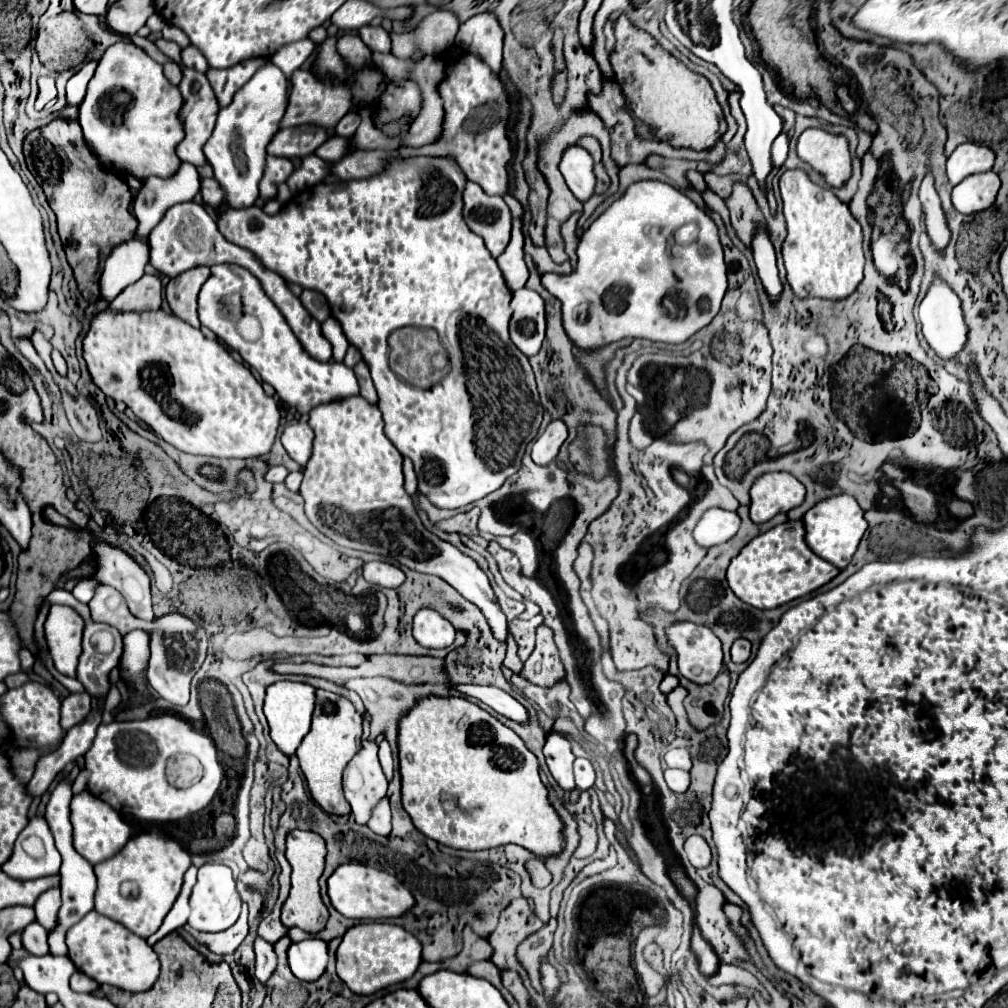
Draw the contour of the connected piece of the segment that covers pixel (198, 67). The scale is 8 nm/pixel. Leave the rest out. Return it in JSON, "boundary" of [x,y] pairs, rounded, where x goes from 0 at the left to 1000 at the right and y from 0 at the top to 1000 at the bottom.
{"boundary":[[[192,46],[183,48],[183,50],[179,52],[179,58],[181,58],[181,63],[183,63],[185,67],[190,67],[190,69],[194,69],[194,71],[202,71],[202,67],[206,67],[204,58],[202,58],[200,52],[194,50]]]}

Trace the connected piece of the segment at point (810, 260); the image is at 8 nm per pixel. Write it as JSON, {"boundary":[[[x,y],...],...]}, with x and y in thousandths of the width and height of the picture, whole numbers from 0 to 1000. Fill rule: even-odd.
{"boundary":[[[780,169],[774,177],[774,190],[778,198],[778,216],[782,222],[776,254],[780,262],[780,276],[786,288],[794,292],[794,296],[841,296],[855,280],[857,268],[855,226],[851,218],[843,212],[837,200],[833,200],[823,188],[806,183],[796,169]]]}

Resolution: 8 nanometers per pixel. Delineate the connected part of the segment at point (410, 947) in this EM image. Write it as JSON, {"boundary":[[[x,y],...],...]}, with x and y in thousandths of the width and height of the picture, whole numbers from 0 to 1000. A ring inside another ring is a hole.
{"boundary":[[[383,915],[353,917],[341,927],[335,938],[333,960],[339,974],[351,986],[371,986],[379,980],[405,972],[413,964],[415,956],[419,954],[417,946],[419,946],[417,935],[397,919]]]}

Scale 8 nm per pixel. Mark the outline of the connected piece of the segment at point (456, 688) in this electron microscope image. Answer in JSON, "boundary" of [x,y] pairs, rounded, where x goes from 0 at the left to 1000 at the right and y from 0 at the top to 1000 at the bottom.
{"boundary":[[[446,679],[448,687],[454,687],[456,690],[472,696],[480,696],[488,704],[492,704],[498,710],[504,710],[512,716],[522,716],[522,702],[510,694],[506,688],[494,685],[494,683],[484,683],[484,681],[472,681],[472,679]]]}

